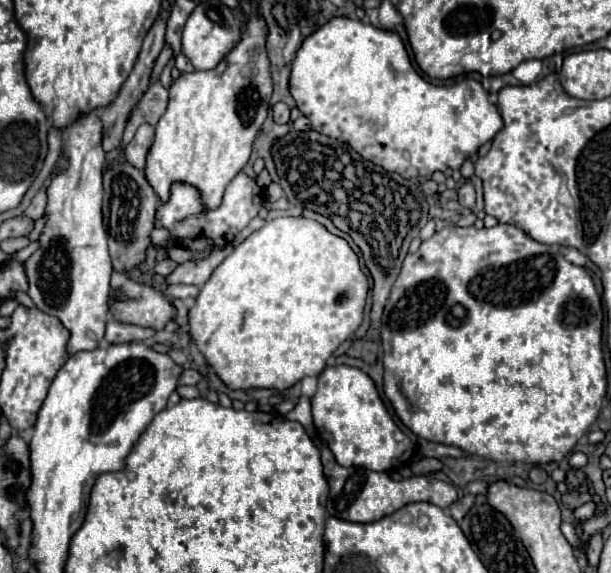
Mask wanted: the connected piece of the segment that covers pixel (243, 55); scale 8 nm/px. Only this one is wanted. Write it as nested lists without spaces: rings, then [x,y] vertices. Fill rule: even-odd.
[[[250,18],[246,22],[246,32],[242,34],[242,40],[224,62],[220,62],[214,70],[208,72],[196,70],[192,74],[182,74],[178,80],[174,80],[170,88],[170,102],[166,112],[156,124],[156,138],[148,152],[146,170],[144,170],[148,184],[154,188],[162,204],[170,200],[170,184],[186,182],[198,188],[204,210],[214,210],[218,208],[218,204],[222,204],[226,184],[230,184],[230,180],[246,166],[250,158],[252,142],[262,122],[268,116],[268,104],[272,96],[270,62],[266,56],[264,36],[266,36],[264,22],[258,18]]]

